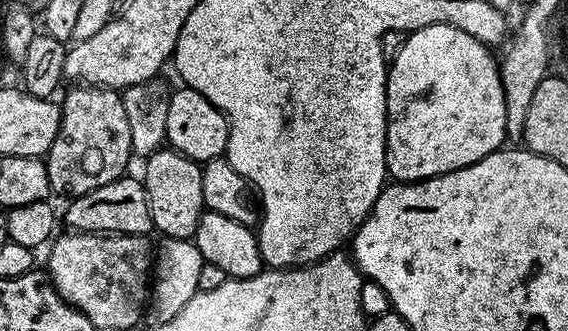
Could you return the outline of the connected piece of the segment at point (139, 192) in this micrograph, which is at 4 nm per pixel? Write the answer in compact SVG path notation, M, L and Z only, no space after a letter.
M124 174L118 180L108 182L108 186L100 186L83 196L75 196L69 201L64 212L64 224L67 229L76 232L96 232L99 234L117 234L119 236L150 236L154 232L152 210L148 210L148 194L146 185L131 174Z

